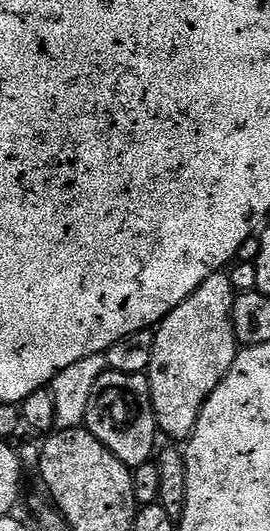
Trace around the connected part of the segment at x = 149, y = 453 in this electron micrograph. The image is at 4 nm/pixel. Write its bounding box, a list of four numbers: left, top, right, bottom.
[83,369,159,468]

